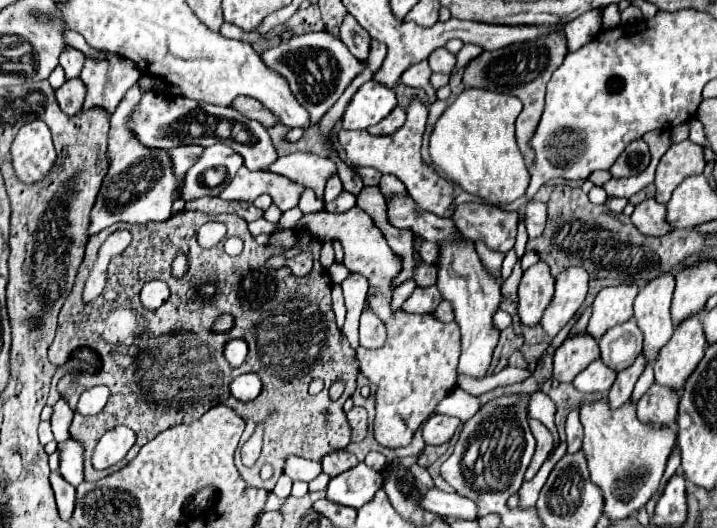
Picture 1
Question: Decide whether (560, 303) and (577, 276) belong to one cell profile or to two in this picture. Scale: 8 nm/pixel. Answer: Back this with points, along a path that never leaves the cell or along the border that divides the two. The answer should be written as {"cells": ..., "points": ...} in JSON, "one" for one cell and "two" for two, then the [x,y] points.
{"cells":"one","points":[[563,289]]}

